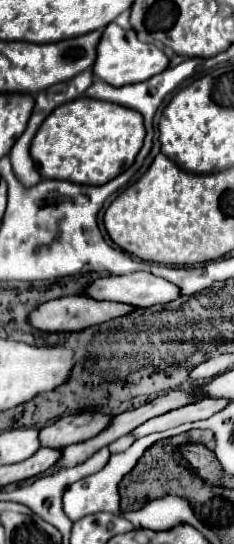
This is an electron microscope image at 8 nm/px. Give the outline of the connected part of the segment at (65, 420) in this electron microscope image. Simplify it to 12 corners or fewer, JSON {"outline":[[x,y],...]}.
{"outline":[[95,410],[63,416],[39,430],[45,448],[97,436],[111,416]]}

